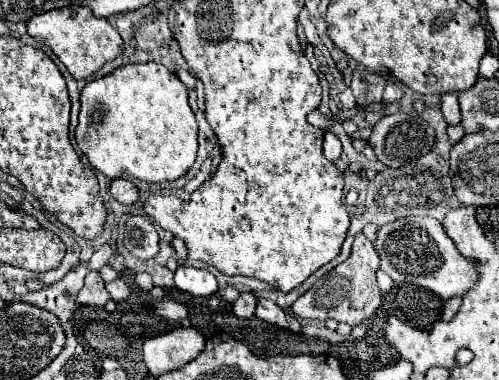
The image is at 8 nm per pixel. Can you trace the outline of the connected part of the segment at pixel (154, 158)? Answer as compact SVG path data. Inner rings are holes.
M159 63L123 65L109 75L89 81L81 89L79 125L75 129L79 149L87 155L93 169L109 179L141 179L149 183L173 181L183 177L197 157L197 121L187 103L187 87Z

